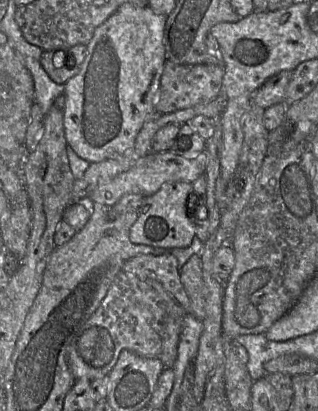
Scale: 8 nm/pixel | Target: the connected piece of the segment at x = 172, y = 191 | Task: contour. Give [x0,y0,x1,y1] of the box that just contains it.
[130,181,198,250]

